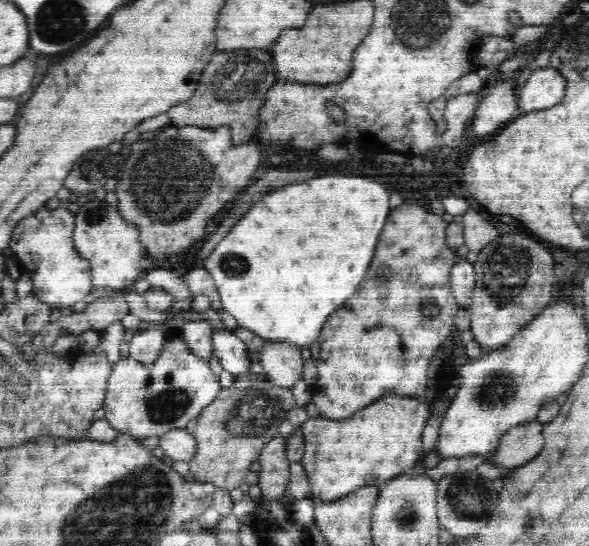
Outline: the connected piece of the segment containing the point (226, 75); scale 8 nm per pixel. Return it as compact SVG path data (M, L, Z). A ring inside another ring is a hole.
M254 48L217 51L211 57L208 68L198 82L198 88L190 100L172 106L168 110L171 124L175 126L196 126L215 129L228 126L232 142L244 144L258 130L258 110L266 104L266 92L276 82L276 68L270 54ZM252 124L252 126L250 126Z

